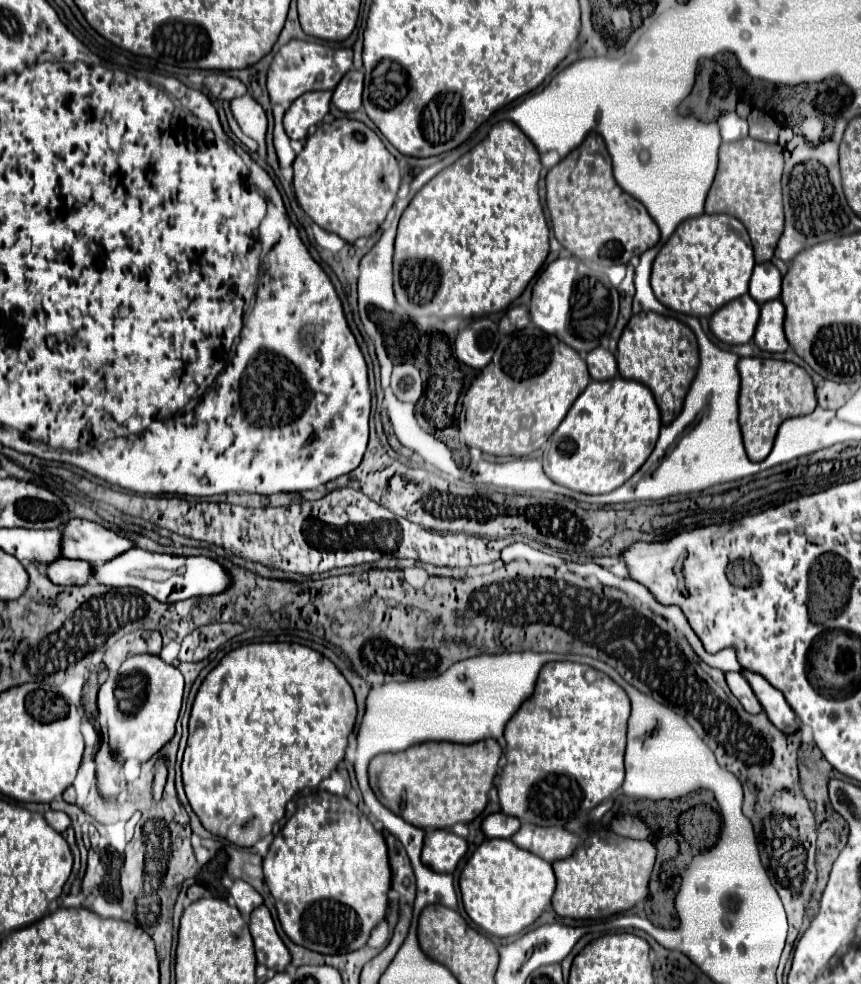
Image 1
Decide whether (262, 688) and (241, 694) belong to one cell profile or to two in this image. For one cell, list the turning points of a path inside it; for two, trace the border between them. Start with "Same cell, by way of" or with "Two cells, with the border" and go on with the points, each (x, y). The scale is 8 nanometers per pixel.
Same cell, by way of (245, 688)

